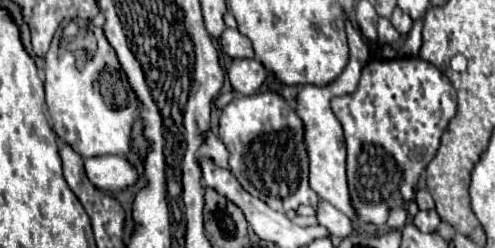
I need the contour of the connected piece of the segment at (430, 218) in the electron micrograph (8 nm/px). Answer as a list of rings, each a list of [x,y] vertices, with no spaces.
[[[419,210],[417,216],[413,218],[413,224],[421,230],[421,232],[435,232],[439,226],[439,216],[435,210]]]

